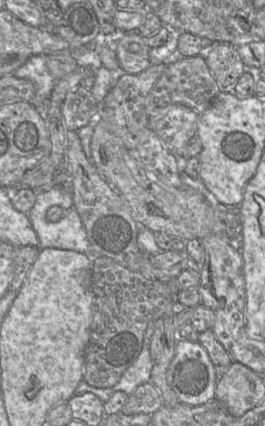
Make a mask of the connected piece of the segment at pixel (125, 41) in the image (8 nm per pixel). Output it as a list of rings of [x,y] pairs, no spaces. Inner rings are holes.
[[[139,32],[118,34],[113,39],[113,48],[124,73],[138,74],[151,66],[150,48]]]

